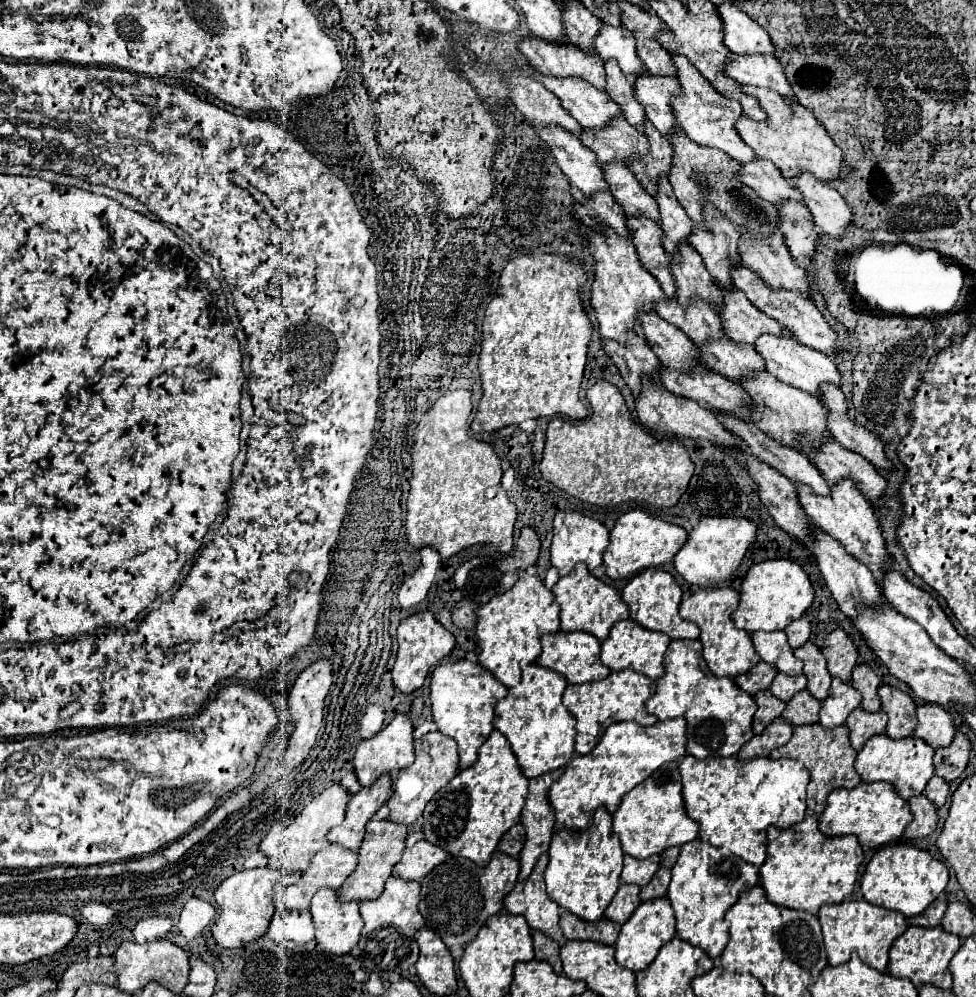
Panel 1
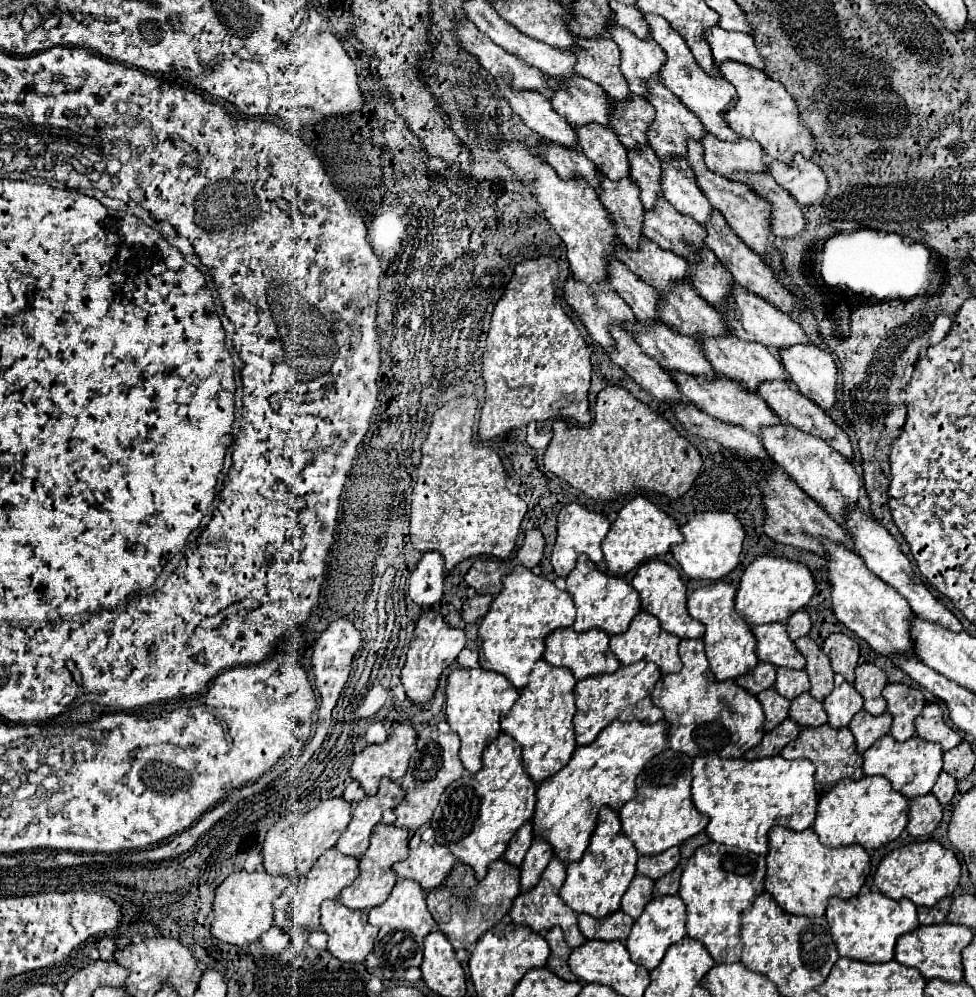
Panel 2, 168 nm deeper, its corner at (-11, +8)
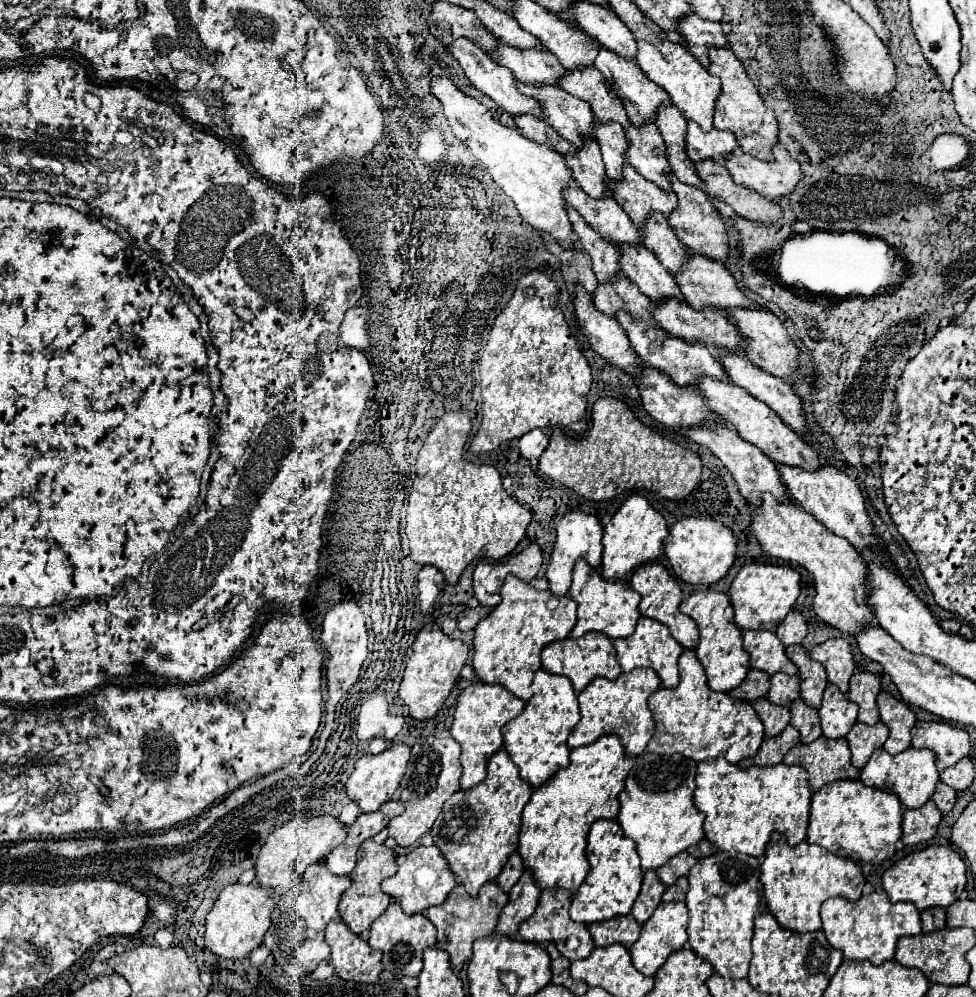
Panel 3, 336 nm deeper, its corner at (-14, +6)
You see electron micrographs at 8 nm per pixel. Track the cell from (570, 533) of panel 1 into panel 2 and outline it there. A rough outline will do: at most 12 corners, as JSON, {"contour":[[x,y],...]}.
{"contour":[[578,503],[558,513],[550,563],[560,577],[578,555],[604,559],[610,521]]}

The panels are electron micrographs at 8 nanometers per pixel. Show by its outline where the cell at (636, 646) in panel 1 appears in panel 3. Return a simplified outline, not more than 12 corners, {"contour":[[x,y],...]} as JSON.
{"contour":[[641,617],[615,639],[623,671],[651,667],[663,687],[679,683],[683,647],[659,621]]}

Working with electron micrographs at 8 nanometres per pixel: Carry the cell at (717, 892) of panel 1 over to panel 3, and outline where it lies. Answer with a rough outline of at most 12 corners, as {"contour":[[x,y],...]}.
{"contour":[[725,851],[689,873],[689,947],[747,977],[767,909],[759,859]]}

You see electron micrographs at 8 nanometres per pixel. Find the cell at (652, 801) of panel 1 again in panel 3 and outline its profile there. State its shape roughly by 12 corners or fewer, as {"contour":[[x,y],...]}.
{"contour":[[645,751],[615,821],[645,871],[705,837],[697,763]]}

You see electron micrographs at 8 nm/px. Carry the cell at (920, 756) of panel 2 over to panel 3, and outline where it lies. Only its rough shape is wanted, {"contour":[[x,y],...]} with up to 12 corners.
{"contour":[[877,749],[863,767],[867,787],[925,805],[939,773],[929,749]]}

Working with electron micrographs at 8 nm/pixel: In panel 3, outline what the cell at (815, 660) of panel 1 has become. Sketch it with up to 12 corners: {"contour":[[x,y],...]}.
{"contour":[[801,645],[785,653],[799,669],[801,699],[819,709],[827,687],[823,665]]}

